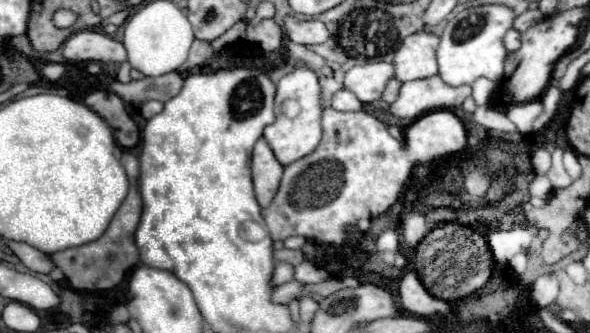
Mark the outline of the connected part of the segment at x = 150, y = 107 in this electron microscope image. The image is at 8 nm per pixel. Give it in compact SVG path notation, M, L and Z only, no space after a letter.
M148 100L148 102L144 102L144 104L142 104L140 112L142 112L142 116L148 120L148 118L156 116L162 108L164 108L164 104L162 104L162 102L158 102L158 100Z

